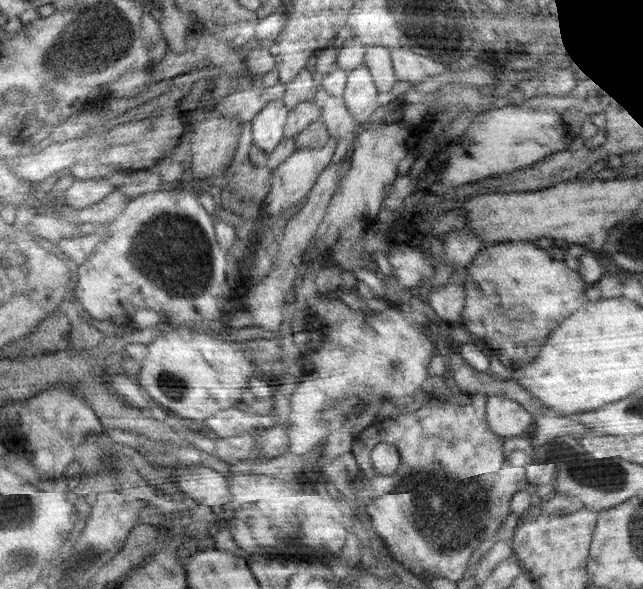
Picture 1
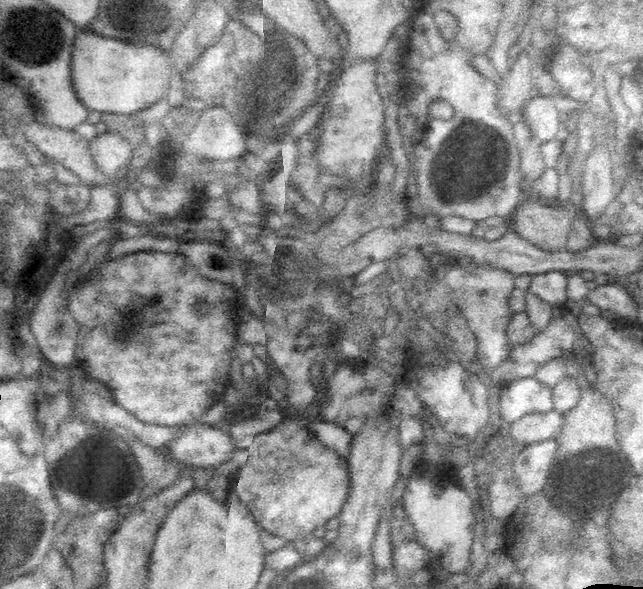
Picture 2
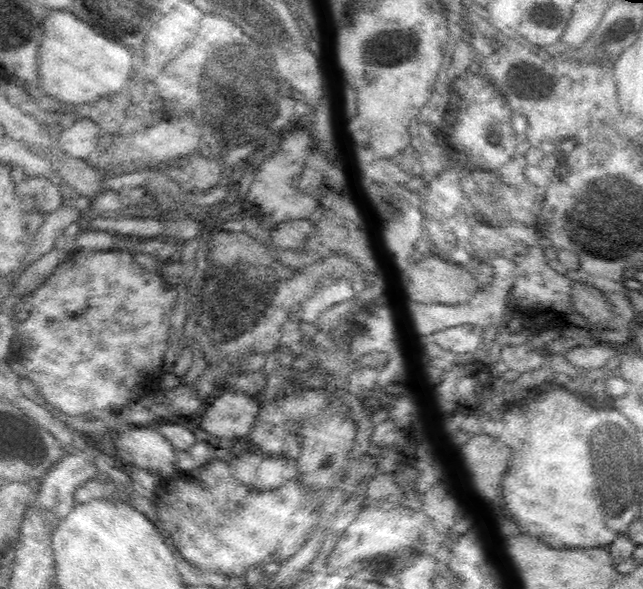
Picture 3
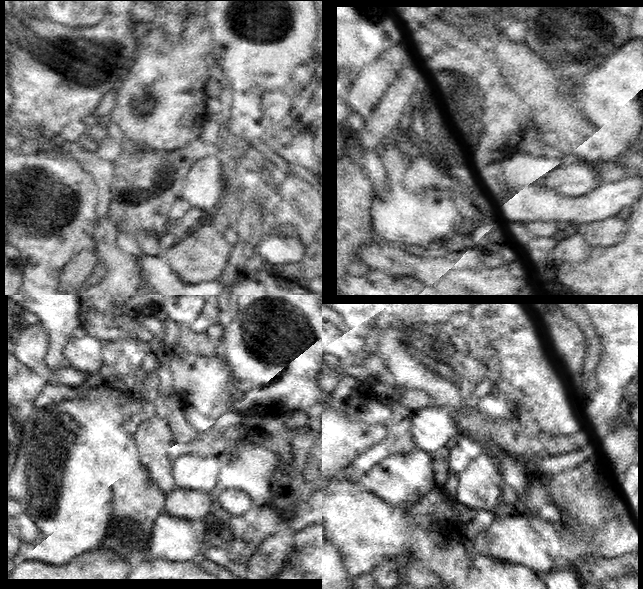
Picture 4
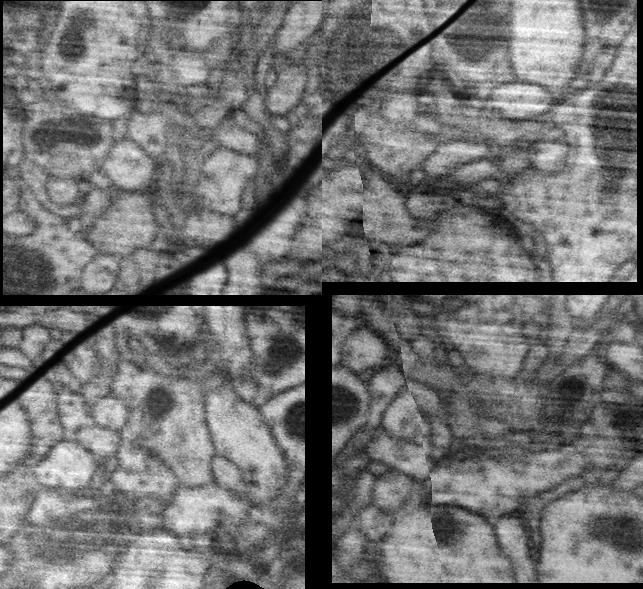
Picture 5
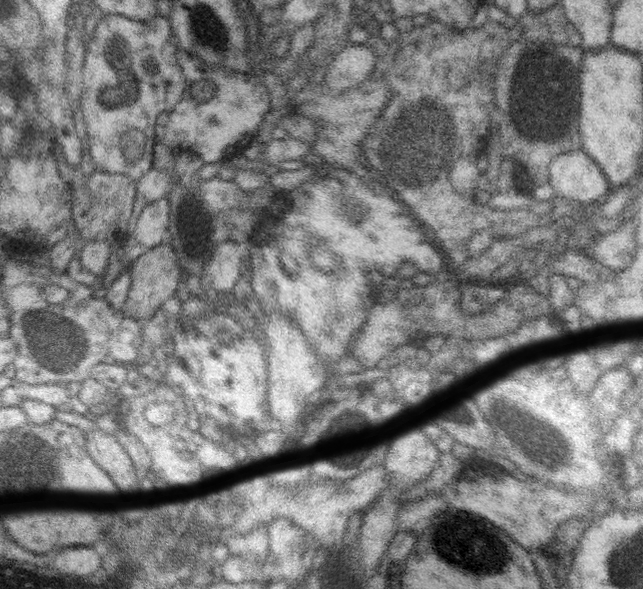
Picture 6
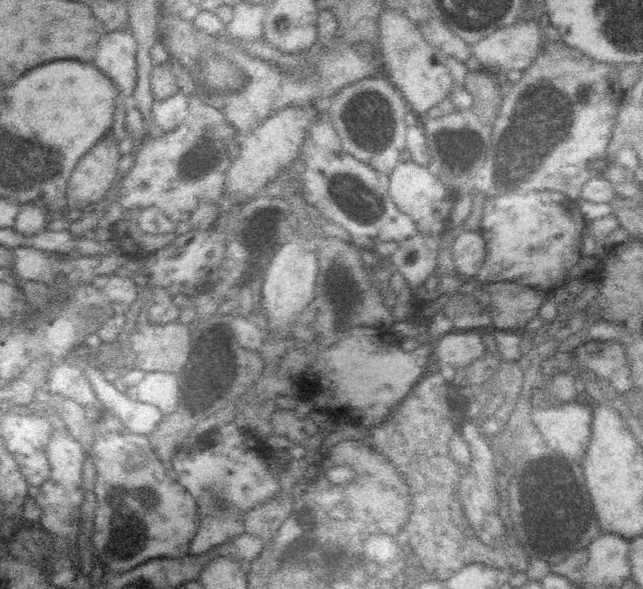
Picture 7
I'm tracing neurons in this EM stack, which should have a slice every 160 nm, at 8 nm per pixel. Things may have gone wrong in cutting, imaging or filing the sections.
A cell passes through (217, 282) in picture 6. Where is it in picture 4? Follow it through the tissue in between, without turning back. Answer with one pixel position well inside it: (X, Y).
(275, 251)

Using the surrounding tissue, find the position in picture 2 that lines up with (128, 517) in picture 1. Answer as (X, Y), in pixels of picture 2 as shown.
(248, 8)

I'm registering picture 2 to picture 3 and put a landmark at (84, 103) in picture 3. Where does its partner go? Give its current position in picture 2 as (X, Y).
(111, 114)

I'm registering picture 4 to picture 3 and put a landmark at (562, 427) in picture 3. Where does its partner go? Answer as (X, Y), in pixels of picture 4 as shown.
(93, 415)

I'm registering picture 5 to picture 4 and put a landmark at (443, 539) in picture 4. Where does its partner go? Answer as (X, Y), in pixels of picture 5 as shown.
(375, 463)

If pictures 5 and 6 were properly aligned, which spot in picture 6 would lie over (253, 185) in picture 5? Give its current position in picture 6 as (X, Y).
(250, 213)

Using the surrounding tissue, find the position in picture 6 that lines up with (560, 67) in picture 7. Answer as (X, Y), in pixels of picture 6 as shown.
(573, 503)

